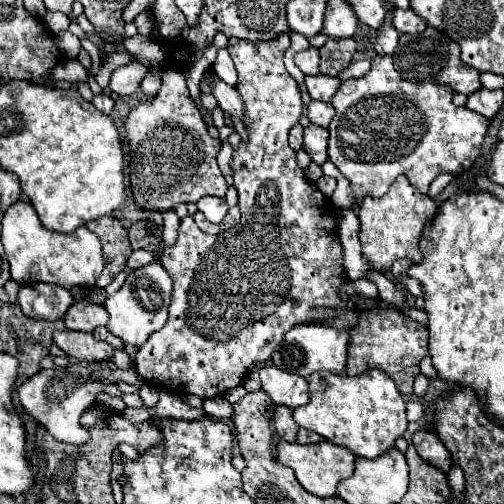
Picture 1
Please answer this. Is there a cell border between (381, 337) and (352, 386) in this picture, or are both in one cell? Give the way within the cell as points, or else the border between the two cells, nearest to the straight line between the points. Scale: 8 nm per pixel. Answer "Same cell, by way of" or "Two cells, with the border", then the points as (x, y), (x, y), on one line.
Two cells, with the border (345, 374), (353, 377), (361, 375), (370, 369), (381, 369), (394, 380), (398, 391), (406, 398)

